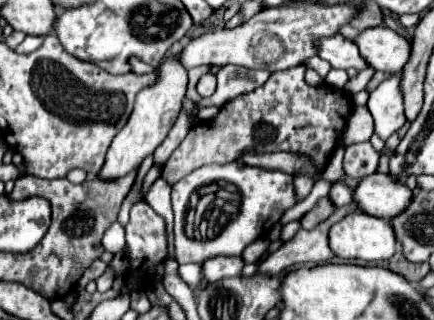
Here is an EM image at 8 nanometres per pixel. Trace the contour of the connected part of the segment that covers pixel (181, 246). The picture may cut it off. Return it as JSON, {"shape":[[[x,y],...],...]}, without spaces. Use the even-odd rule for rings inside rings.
{"shape":[[[242,160],[218,166],[202,166],[194,170],[194,174],[184,176],[180,182],[172,186],[172,208],[174,208],[174,238],[176,238],[176,258],[180,264],[186,262],[204,262],[206,258],[214,258],[216,254],[226,254],[226,256],[240,256],[242,250],[254,242],[256,238],[264,236],[270,232],[270,228],[282,218],[282,214],[292,208],[298,202],[292,178],[284,172],[274,172],[274,170],[262,170],[256,166],[248,166]],[[208,182],[230,182],[238,188],[240,192],[240,206],[238,212],[228,220],[228,224],[218,224],[218,218],[214,220],[214,238],[208,240],[194,240],[186,234],[186,228],[192,226],[190,218],[194,214],[190,206],[190,196],[202,186],[208,186]]]}

